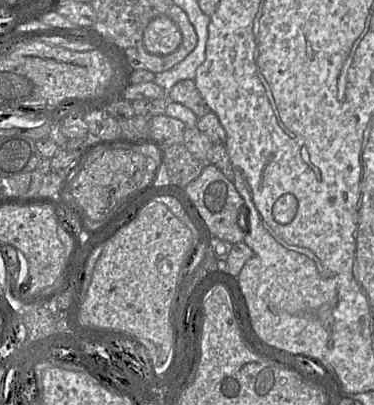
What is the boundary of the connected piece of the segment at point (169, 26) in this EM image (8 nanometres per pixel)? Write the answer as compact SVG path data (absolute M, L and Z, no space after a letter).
M167 16L152 19L143 33L145 49L154 55L165 56L178 49L182 40L177 24Z

